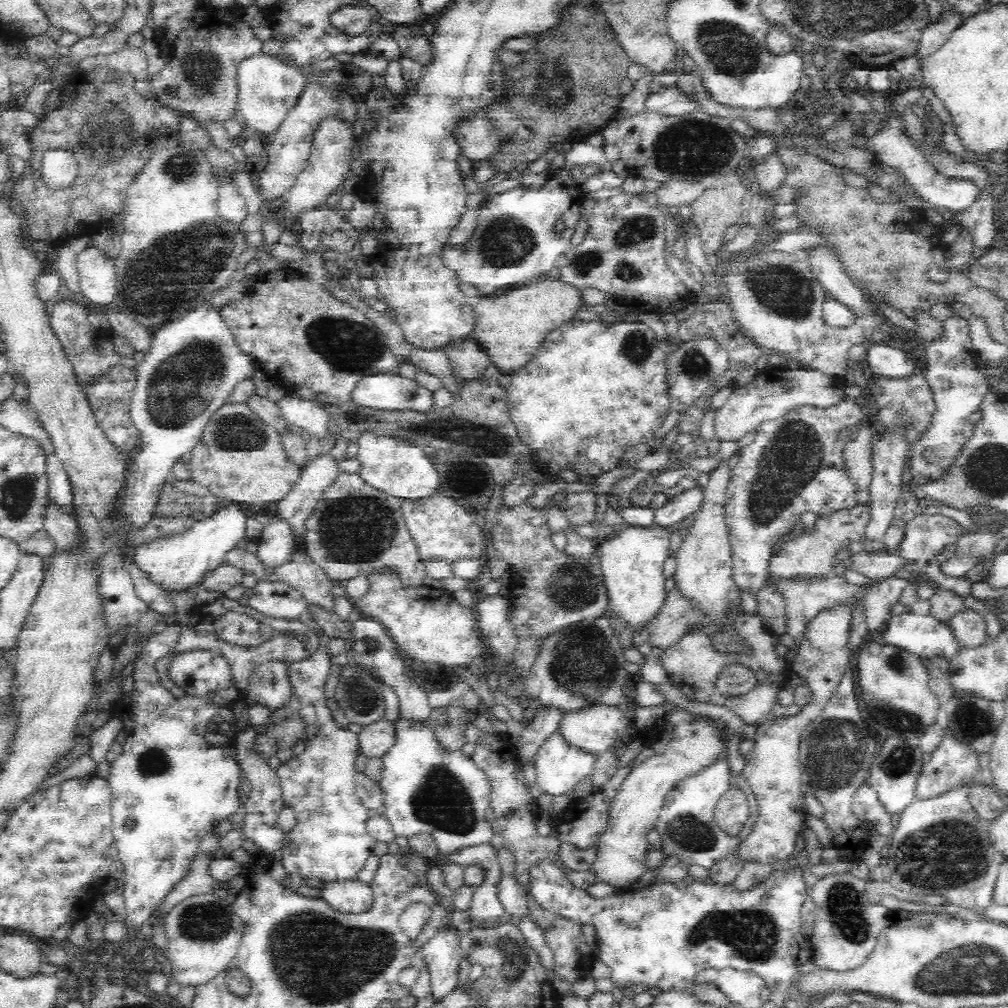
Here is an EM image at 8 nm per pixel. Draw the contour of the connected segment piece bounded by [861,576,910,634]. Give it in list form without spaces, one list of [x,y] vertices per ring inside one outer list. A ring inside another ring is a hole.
[[[892,576],[873,582],[872,586],[862,586],[861,604],[866,613],[866,626],[870,634],[880,632],[880,628],[890,620],[892,606],[900,603],[900,596],[910,580]]]

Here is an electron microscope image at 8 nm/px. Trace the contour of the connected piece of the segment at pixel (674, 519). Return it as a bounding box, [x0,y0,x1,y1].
[654,486,702,530]

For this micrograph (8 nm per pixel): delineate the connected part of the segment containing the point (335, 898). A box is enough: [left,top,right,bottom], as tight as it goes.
[321,880,373,914]

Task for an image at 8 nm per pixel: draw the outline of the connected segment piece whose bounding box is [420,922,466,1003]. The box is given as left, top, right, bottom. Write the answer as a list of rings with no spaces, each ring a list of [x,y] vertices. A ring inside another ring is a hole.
[[[452,925],[441,929],[437,936],[424,948],[422,954],[430,975],[432,998],[438,1003],[444,996],[453,992],[458,984],[458,972],[464,954],[460,948],[461,929]]]

